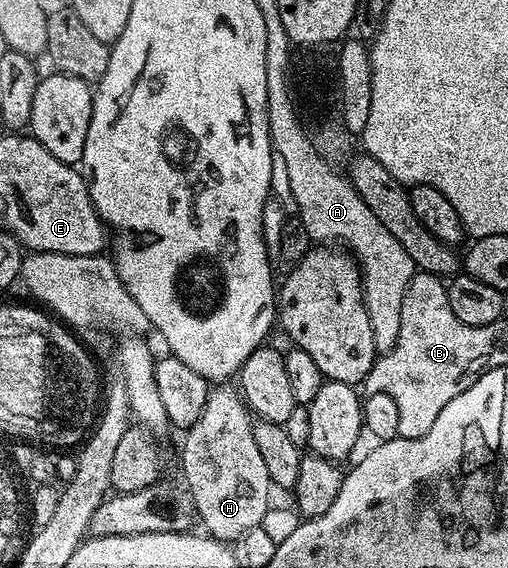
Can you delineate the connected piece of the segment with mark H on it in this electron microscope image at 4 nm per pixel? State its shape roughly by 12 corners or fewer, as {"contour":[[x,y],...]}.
{"contour":[[209,388],[183,434],[207,536],[258,527],[274,486],[239,388]]}

